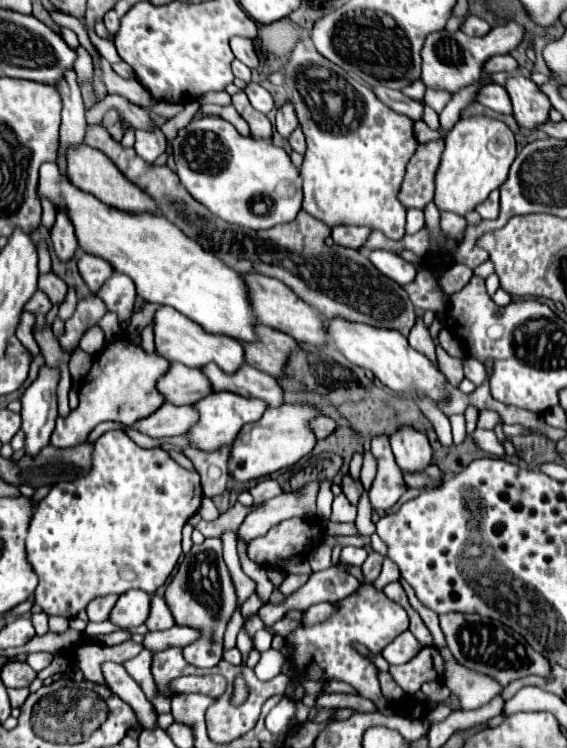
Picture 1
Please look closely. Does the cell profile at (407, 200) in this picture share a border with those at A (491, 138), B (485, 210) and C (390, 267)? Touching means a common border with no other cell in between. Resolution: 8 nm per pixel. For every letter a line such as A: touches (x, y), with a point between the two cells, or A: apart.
A: touches (436, 170)
B: apart
C: apart

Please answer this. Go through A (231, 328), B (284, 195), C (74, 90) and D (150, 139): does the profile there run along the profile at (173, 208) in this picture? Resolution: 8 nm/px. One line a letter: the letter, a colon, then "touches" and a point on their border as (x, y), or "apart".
A: touches (198, 243)
B: touches (222, 218)
C: touches (84, 134)
D: touches (141, 156)

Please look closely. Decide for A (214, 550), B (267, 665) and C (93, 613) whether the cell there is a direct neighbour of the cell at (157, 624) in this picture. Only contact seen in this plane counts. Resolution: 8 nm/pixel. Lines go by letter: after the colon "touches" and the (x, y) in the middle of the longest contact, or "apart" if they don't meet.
A: touches (169, 610)
B: apart
C: apart

